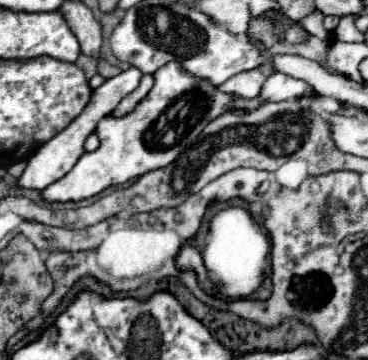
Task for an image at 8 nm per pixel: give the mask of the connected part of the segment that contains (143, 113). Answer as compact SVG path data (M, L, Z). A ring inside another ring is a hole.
M175 62L155 70L153 78L153 88L133 112L123 118L107 116L99 122L95 130L99 136L99 148L93 152L85 152L61 180L53 182L43 190L47 202L77 202L83 198L91 198L109 186L125 184L131 178L143 176L157 168L165 168L197 140L199 132L205 128L205 124L215 120L215 116L227 110L253 112L255 108L261 108L267 102L289 100L301 96L305 90L311 90L311 86L307 86L303 80L295 80L287 74L275 72L265 80L259 96L247 100L237 94L219 92L219 86L211 84L209 80L195 80L195 76L187 76L187 72L183 72L183 68L179 68L179 64ZM199 112L203 112L203 116L197 120L195 126L189 126L189 122Z

